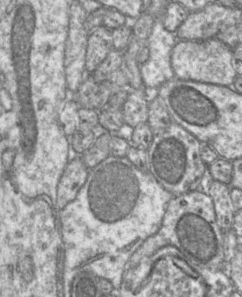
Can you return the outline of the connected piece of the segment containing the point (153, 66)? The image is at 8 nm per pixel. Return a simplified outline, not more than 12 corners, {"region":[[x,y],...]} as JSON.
{"region":[[157,18],[140,65],[147,90],[175,78],[175,33]]}

